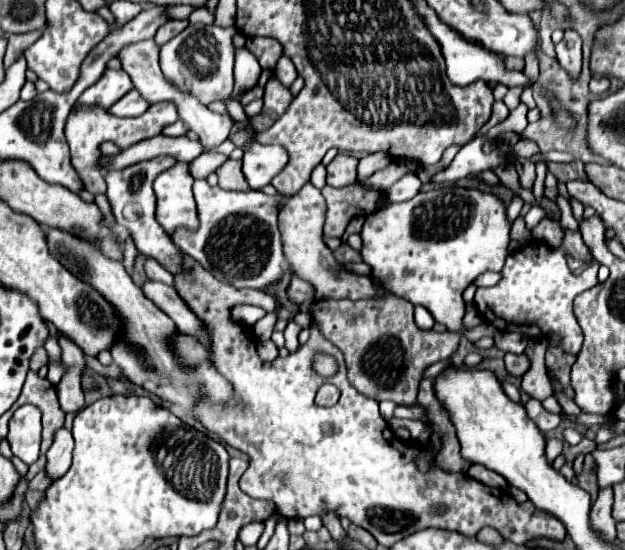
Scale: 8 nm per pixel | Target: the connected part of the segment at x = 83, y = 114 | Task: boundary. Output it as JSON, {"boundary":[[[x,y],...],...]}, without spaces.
{"boundary":[[[160,102],[160,104],[152,104],[142,116],[136,118],[116,118],[112,114],[108,114],[102,108],[78,108],[76,112],[70,112],[64,134],[66,134],[66,142],[70,146],[70,158],[72,158],[72,166],[74,170],[80,174],[84,188],[92,194],[104,194],[106,192],[106,182],[104,182],[104,170],[98,168],[98,158],[102,156],[98,146],[106,140],[112,140],[118,148],[128,148],[128,144],[140,142],[144,138],[162,134],[162,130],[170,124],[174,124],[178,120],[176,114],[176,106],[168,104],[168,102]]]}

